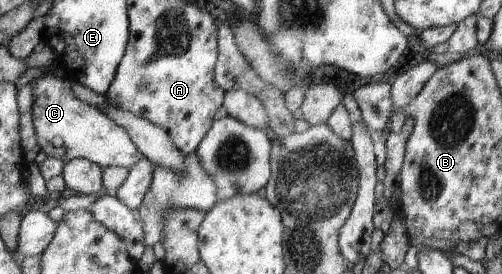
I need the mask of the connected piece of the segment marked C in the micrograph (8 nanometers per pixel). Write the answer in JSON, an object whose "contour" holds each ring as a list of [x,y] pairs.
{"contour":[[[52,72],[36,77],[31,83],[32,122],[37,142],[48,157],[61,158],[65,164],[78,159],[106,167],[130,168],[144,157],[125,128],[104,111],[75,96],[71,80]]]}

